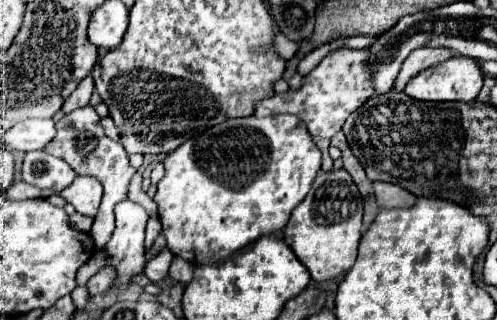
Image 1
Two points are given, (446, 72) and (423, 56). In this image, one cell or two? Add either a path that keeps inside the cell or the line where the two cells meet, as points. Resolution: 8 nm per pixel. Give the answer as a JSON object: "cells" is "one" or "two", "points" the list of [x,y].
{"cells":"two","points":[[403,91],[409,80],[414,78],[414,75],[426,70],[428,67],[435,67],[440,65],[440,63],[445,63],[456,55]]}

